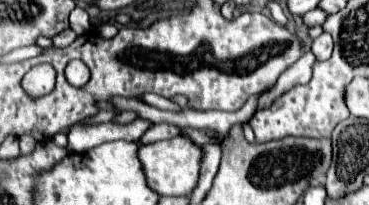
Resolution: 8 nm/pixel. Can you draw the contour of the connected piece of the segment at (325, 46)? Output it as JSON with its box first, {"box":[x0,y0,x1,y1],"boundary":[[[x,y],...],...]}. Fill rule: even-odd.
{"box":[312,33,332,61],"boundary":[[[322,33],[318,39],[314,39],[312,53],[316,55],[318,61],[330,59],[330,55],[332,55],[332,37],[330,37],[330,33]]]}

